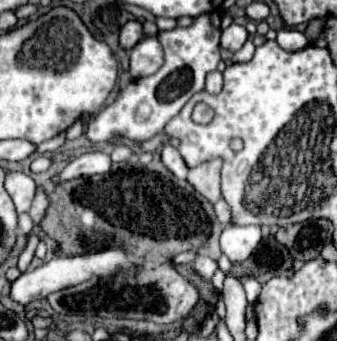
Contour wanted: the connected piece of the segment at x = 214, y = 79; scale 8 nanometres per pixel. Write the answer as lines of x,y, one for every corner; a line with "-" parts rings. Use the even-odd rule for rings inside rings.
214,70
214,72
210,72
210,74
206,76
206,92
210,92
210,94
218,94
218,92
222,90
222,86
224,86
222,72

